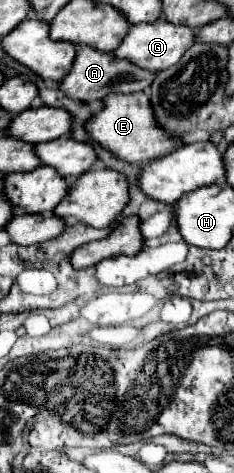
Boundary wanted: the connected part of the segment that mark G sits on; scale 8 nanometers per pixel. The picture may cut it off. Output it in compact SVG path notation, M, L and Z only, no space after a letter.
M158 18L156 22L150 22L150 24L144 22L144 24L132 26L126 38L122 40L122 44L114 50L114 54L118 58L128 58L142 68L158 72L174 66L182 58L182 54L196 42L194 38L196 32L198 30L190 30L190 26L174 26L172 22L162 22L162 18Z

